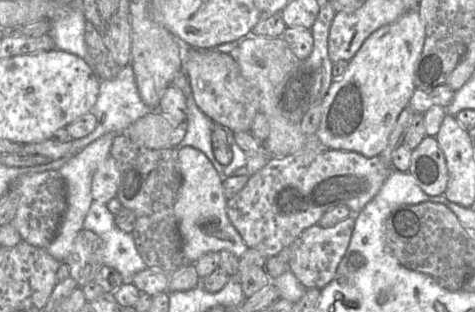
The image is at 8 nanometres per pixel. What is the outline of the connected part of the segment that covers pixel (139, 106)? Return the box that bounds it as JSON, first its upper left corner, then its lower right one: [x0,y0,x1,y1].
[73,63,158,152]

